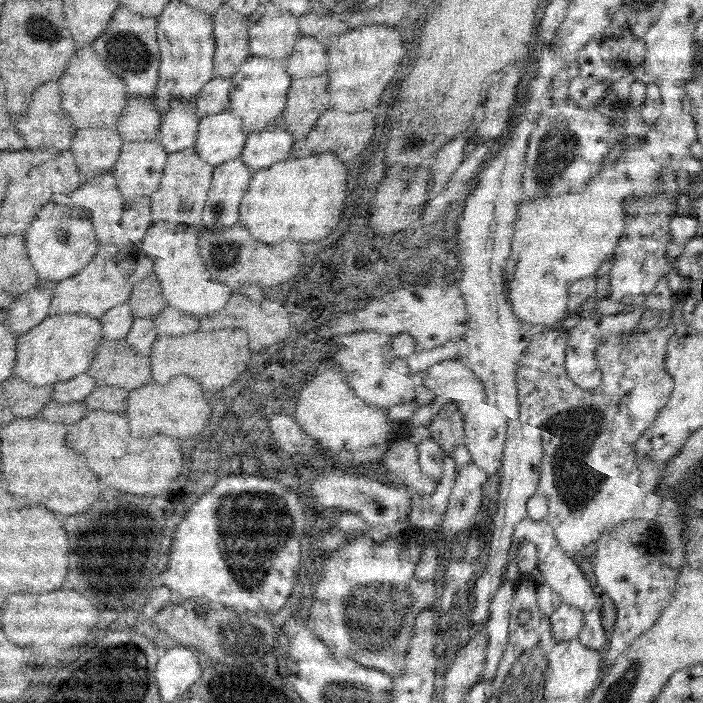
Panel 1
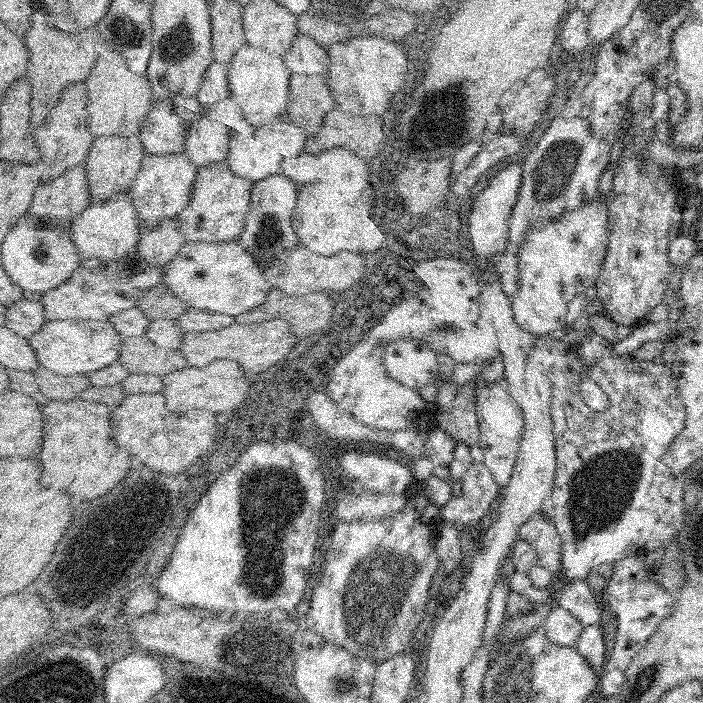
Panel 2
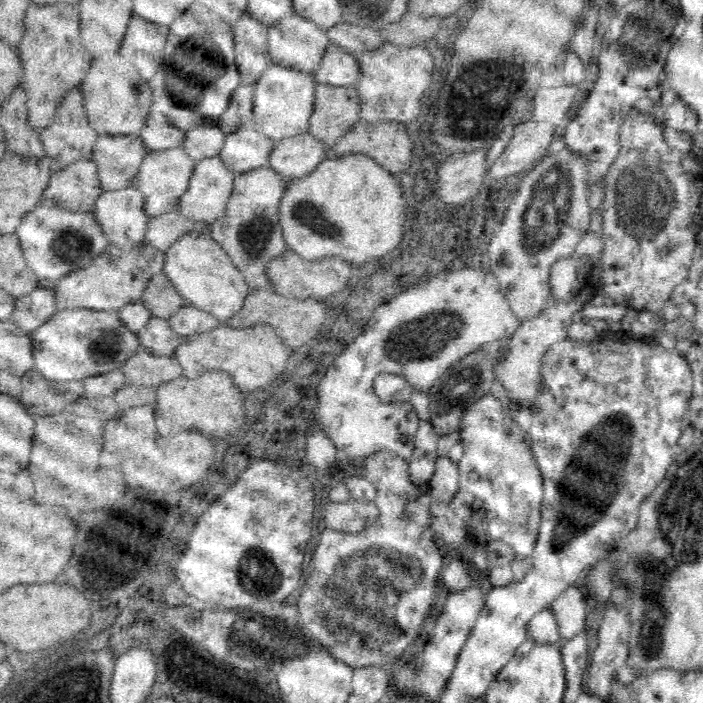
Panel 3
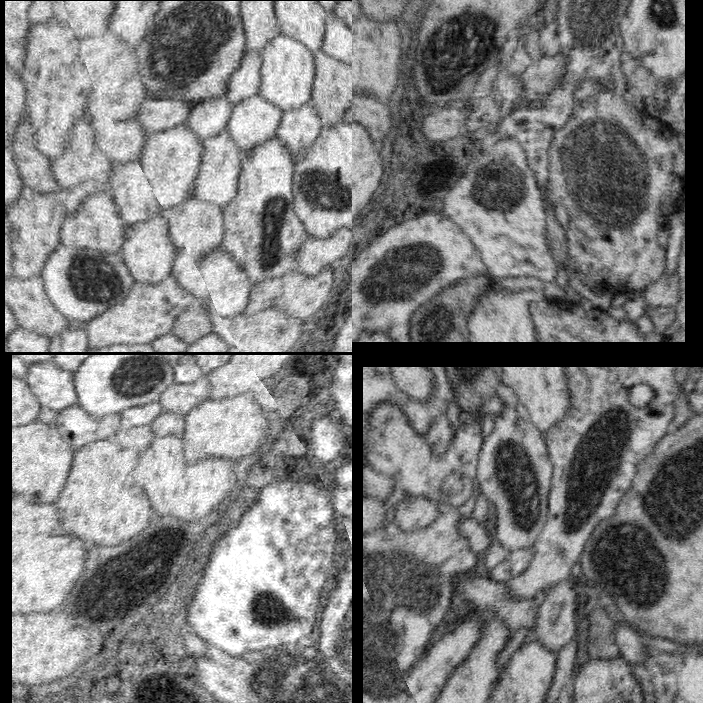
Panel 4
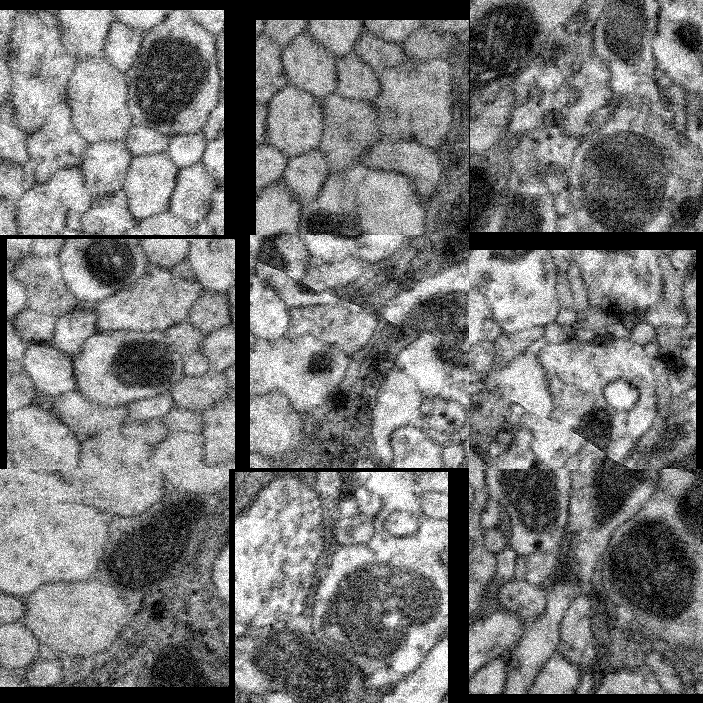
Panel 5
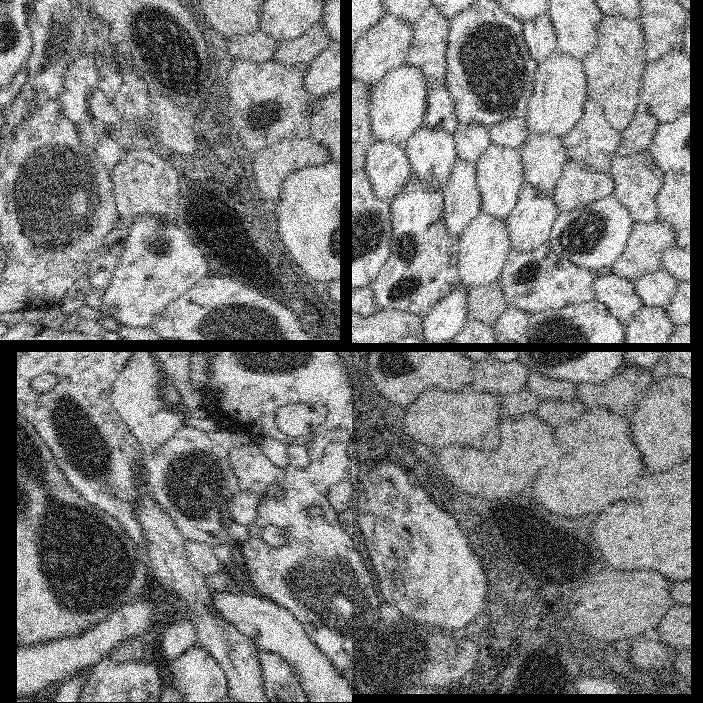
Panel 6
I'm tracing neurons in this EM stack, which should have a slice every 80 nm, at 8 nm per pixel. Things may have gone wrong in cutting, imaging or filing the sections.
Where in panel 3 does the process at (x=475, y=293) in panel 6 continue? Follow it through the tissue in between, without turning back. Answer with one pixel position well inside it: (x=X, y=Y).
(x=160, y=298)

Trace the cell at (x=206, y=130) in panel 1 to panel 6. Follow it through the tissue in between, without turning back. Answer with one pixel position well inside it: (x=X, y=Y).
(x=434, y=155)

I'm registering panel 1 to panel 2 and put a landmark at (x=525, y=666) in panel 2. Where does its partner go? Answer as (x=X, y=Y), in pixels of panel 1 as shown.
(x=532, y=673)

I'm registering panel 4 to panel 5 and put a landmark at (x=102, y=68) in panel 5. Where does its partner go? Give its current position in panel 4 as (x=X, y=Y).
(x=112, y=45)

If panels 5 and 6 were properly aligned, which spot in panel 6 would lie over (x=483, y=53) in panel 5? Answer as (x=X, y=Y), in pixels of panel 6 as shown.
(x=188, y=73)

